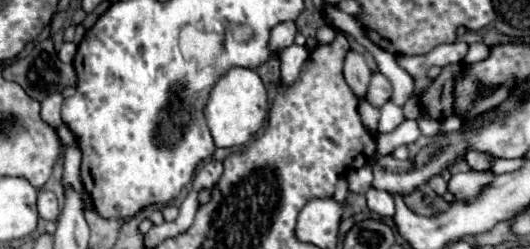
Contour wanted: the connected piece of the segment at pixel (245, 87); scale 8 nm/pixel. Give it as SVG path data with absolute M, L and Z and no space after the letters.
M231 68L227 70L211 88L209 100L205 104L205 120L219 148L241 146L251 140L251 136L263 126L267 118L267 90L259 74L251 68Z

